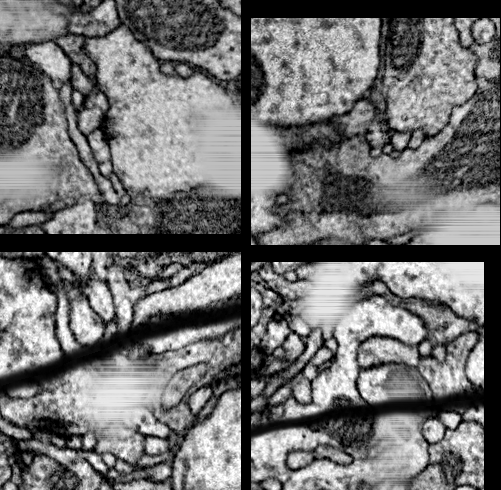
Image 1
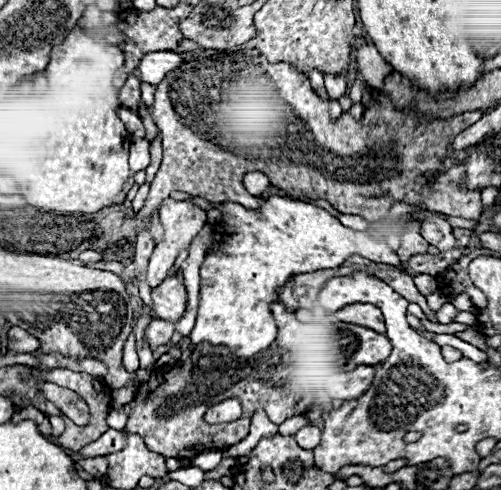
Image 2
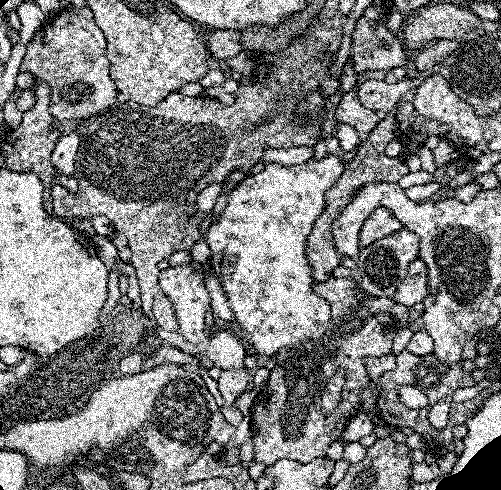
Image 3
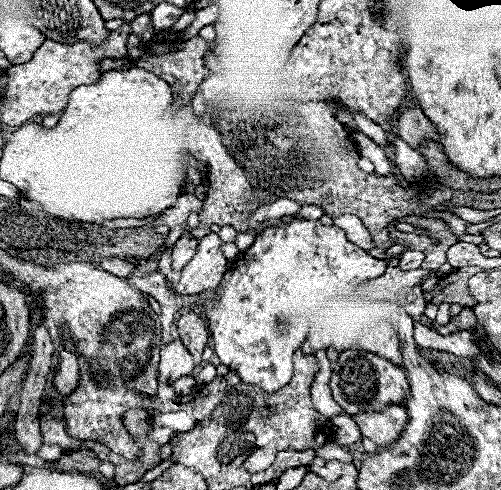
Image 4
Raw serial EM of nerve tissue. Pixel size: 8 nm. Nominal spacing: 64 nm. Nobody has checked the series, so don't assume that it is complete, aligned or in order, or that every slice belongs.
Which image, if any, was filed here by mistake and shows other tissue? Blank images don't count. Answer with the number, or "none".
none

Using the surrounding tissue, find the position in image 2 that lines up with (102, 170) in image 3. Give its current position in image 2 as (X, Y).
(183, 93)

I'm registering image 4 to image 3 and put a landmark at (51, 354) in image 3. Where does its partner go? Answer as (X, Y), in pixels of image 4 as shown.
(40, 211)

